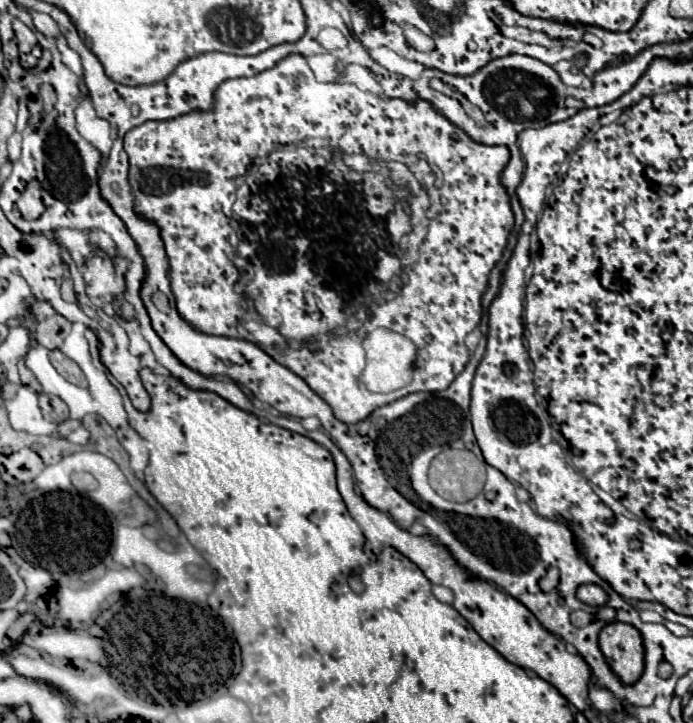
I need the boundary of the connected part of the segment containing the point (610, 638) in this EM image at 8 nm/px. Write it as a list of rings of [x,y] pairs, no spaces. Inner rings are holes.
[[[609,622],[599,632],[599,650],[623,684],[635,684],[643,674],[643,640],[635,626]]]

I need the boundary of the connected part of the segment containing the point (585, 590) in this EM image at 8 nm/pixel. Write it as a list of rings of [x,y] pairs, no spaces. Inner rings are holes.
[[[583,584],[577,588],[577,598],[589,606],[603,606],[607,602],[607,594],[597,584]]]

